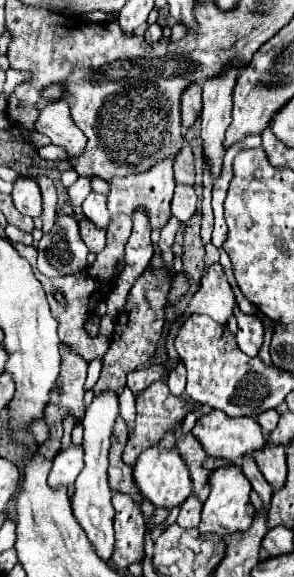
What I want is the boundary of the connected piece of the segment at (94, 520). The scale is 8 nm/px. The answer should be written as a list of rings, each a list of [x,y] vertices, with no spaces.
[[[104,392],[102,396],[94,398],[92,404],[86,410],[86,416],[82,418],[84,426],[84,468],[78,474],[74,486],[74,496],[72,496],[72,512],[82,530],[86,532],[90,544],[94,546],[96,554],[102,560],[110,560],[112,550],[114,550],[114,528],[112,528],[112,518],[114,518],[114,508],[110,508],[110,496],[112,490],[108,486],[108,446],[110,446],[110,436],[114,422],[118,418],[118,396],[114,392]]]

